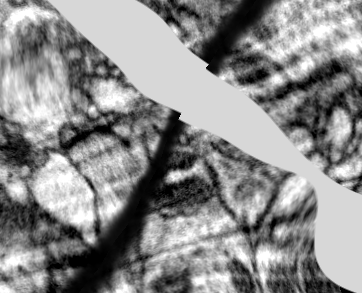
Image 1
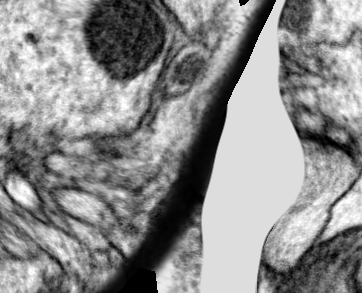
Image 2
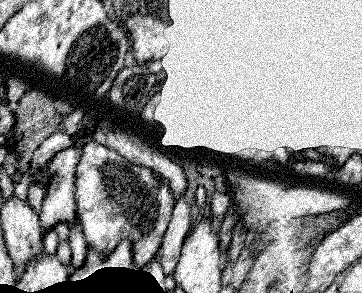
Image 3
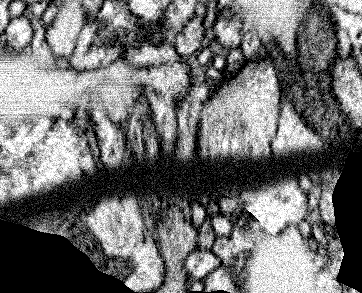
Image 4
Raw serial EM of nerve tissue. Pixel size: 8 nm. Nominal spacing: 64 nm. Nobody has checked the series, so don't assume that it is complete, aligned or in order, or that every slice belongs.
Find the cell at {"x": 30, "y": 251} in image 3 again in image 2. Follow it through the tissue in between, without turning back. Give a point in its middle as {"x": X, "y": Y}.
{"x": 73, "y": 256}

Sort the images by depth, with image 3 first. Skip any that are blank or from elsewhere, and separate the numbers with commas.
3, 4, 2, 1

